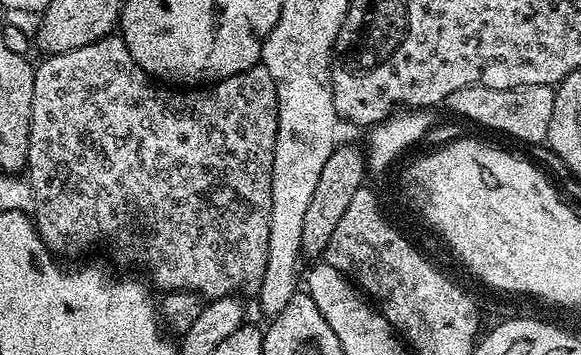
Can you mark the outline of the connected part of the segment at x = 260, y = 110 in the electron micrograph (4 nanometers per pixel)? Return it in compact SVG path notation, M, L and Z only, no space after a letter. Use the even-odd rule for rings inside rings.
M116 32L70 52L49 54L43 60L44 63L36 66L34 76L34 104L30 120L26 177L34 192L36 232L49 250L57 256L78 254L82 250L90 249L95 242L100 242L103 238L116 238L121 252L129 254L148 273L147 281L157 291L189 290L205 300L226 298L240 292L236 290L242 289L243 286L255 287L260 283L266 272L266 252L270 240L272 169L278 132L276 81L272 79L268 69L263 64L257 64L246 72L211 83L207 88L172 89L153 81L133 60L123 38Z

